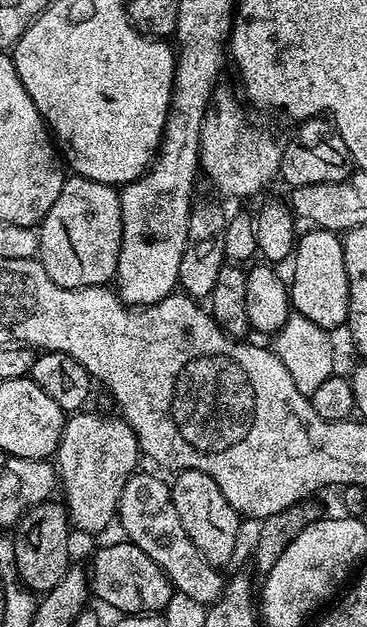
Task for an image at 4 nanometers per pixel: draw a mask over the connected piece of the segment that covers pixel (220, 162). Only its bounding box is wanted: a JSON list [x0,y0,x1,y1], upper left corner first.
[200,82,282,196]

